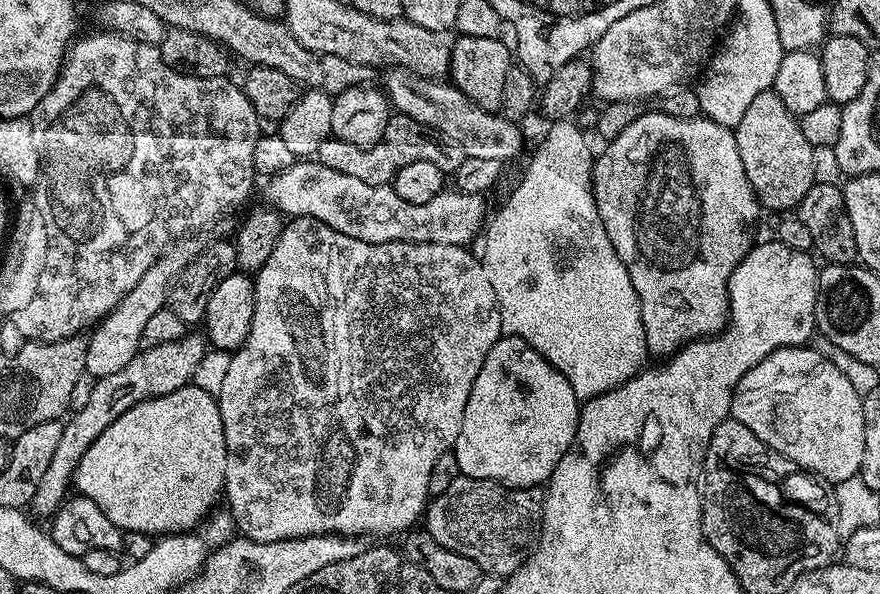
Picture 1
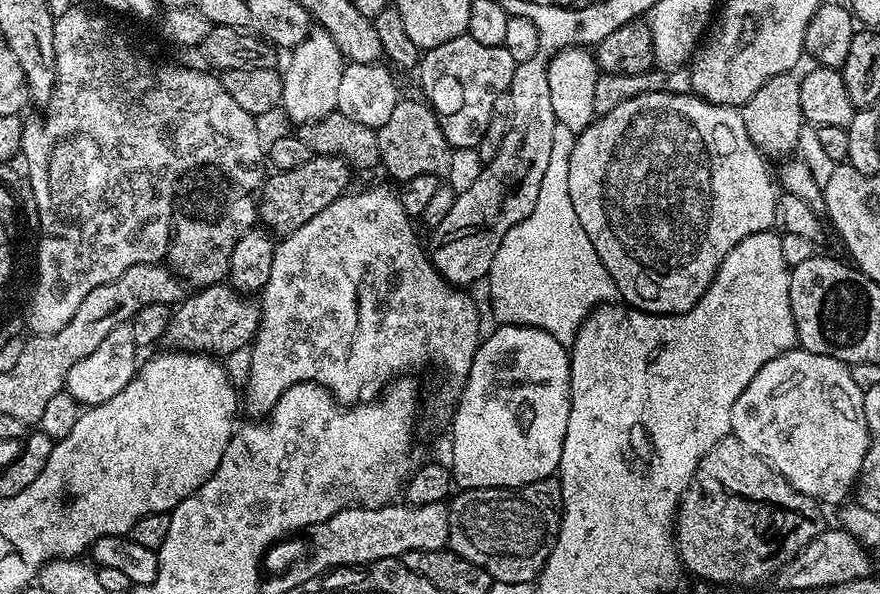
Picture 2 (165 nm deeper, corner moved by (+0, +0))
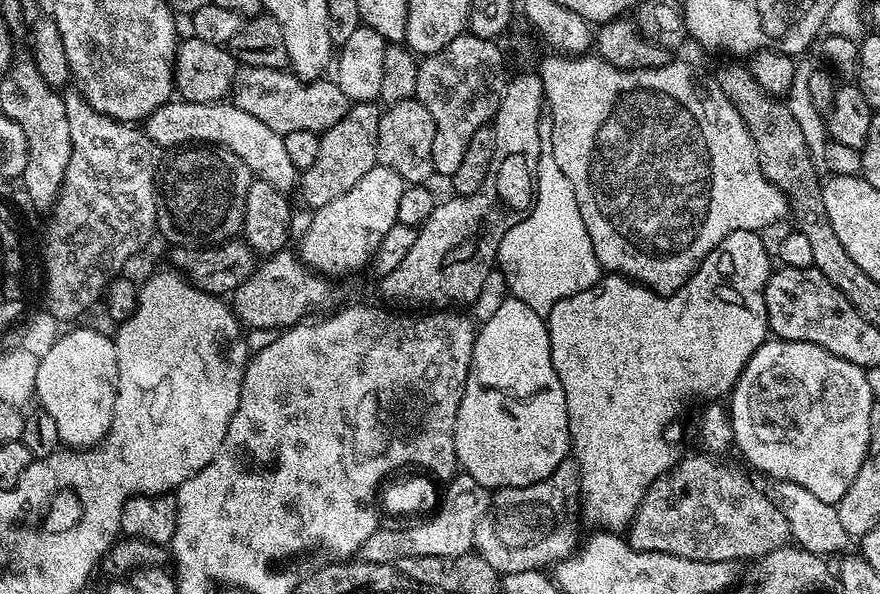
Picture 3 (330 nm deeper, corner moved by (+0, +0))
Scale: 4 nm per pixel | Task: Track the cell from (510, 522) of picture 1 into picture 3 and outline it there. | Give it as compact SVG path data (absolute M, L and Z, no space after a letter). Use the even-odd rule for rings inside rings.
M565 458L565 460L554 470L554 474L552 476L547 476L542 482L534 482L533 484L528 483L524 488L499 489L499 491L491 497L487 514L482 518L482 522L478 522L478 526L474 530L474 548L482 558L486 558L486 562L490 562L490 566L494 566L496 572L501 574L506 572L518 574L522 570L544 570L547 569L547 564L549 564L549 566L555 565L557 562L564 560L565 557L572 555L574 549L577 547L578 541L581 539L580 524L582 525L580 468L576 465L575 459Z

